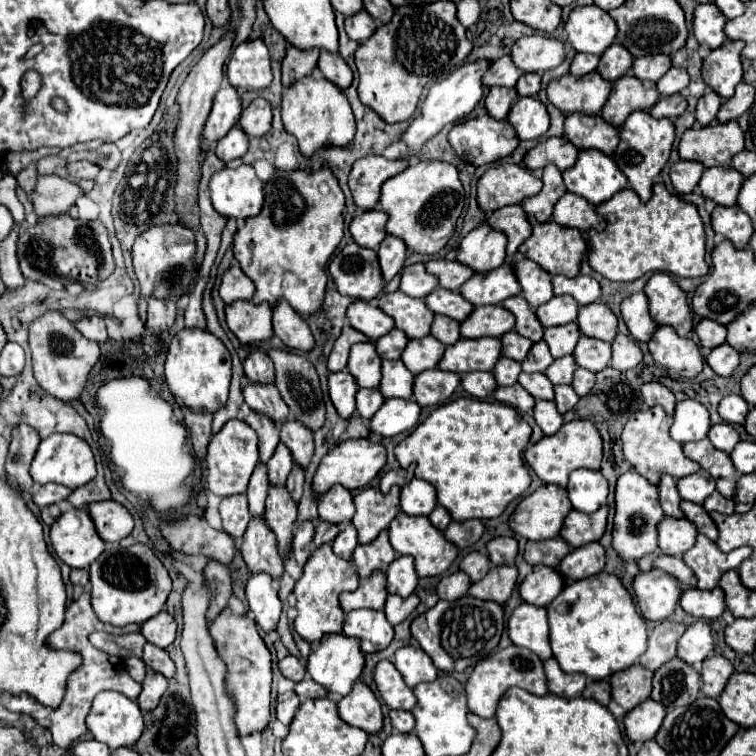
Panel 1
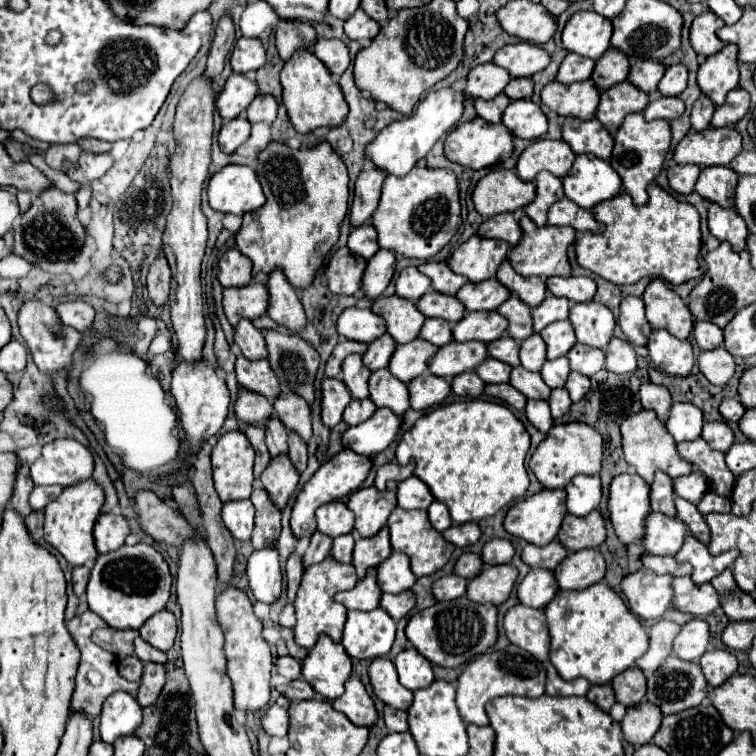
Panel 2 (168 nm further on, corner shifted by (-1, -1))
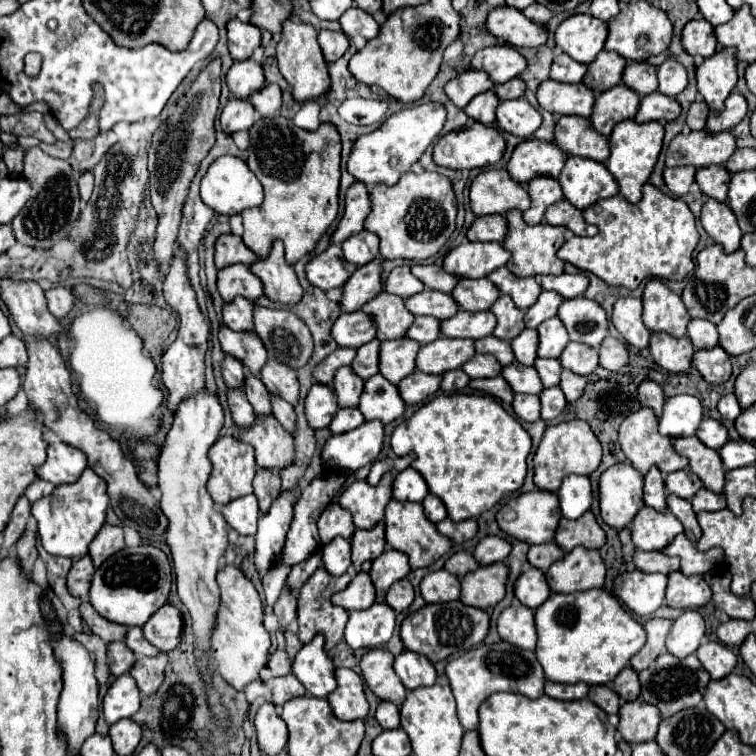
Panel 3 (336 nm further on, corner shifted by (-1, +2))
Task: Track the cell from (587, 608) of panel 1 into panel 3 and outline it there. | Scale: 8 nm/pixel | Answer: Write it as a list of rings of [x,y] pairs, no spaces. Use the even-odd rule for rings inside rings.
[[[604,589],[568,595],[552,593],[550,599],[536,609],[536,631],[536,657],[544,667],[546,679],[556,683],[612,683],[646,643],[644,627]]]

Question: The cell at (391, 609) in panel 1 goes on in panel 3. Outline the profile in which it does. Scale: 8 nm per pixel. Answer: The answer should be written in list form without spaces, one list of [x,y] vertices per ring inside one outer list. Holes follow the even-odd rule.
[[[402,579],[402,581],[394,583],[394,585],[388,589],[388,593],[386,593],[386,603],[388,603],[396,613],[402,613],[404,609],[408,609],[410,603],[412,603],[412,599],[414,599],[414,589],[412,589],[412,585],[410,585],[408,579]]]

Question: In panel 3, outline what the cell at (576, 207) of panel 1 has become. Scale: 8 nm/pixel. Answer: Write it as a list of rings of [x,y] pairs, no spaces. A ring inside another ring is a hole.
[[[562,199],[546,209],[544,219],[552,225],[562,225],[570,229],[574,235],[596,235],[598,227],[584,221],[584,215],[580,209],[576,209],[568,199]]]

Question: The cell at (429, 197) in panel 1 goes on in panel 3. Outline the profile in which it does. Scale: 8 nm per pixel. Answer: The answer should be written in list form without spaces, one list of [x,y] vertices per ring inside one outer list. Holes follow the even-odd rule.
[[[404,173],[396,185],[374,185],[370,189],[372,211],[364,227],[380,237],[384,259],[424,261],[436,255],[456,229],[456,195],[452,181],[440,173]]]

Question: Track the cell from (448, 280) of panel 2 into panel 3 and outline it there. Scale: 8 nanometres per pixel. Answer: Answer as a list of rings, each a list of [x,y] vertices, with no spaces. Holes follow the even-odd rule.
[[[414,265],[412,273],[428,287],[428,289],[436,289],[442,293],[450,293],[456,285],[458,285],[458,277],[446,273],[442,267],[438,265]]]

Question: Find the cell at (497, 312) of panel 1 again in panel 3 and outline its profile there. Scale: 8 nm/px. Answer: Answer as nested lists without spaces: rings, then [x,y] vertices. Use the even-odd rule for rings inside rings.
[[[460,309],[454,317],[442,321],[440,331],[444,337],[468,337],[468,339],[484,339],[492,335],[496,327],[496,317],[492,311],[470,313]]]

